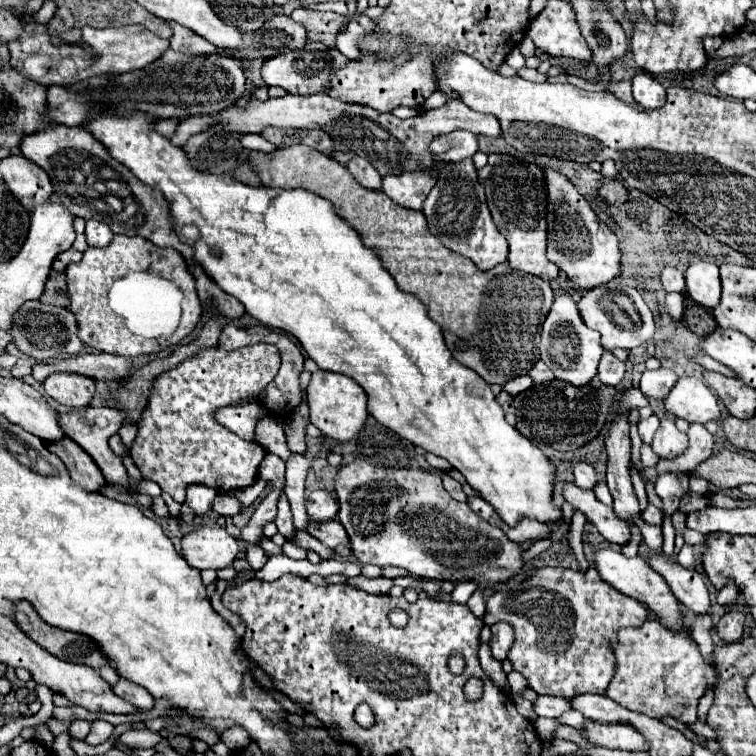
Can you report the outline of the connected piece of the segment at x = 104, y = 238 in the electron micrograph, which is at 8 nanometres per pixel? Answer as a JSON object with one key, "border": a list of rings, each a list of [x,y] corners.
{"border":[[[87,220],[85,238],[87,238],[87,244],[89,246],[93,246],[93,248],[105,248],[113,240],[113,232],[103,222]]]}

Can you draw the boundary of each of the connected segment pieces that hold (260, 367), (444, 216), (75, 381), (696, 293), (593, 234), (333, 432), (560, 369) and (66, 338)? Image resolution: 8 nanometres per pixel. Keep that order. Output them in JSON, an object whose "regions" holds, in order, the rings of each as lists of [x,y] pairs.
{"regions":[[[[251,344],[239,350],[221,350],[207,348],[201,354],[185,360],[177,368],[161,374],[155,380],[153,392],[149,396],[147,408],[139,422],[137,438],[131,446],[131,458],[141,470],[143,478],[153,480],[161,486],[163,492],[173,496],[177,502],[185,502],[185,488],[189,484],[205,484],[215,490],[233,492],[239,488],[247,488],[257,480],[259,464],[265,458],[265,450],[257,442],[247,442],[225,430],[225,426],[213,420],[213,412],[217,408],[229,406],[239,400],[255,400],[261,390],[277,376],[279,372],[279,350],[273,344]]],[[[471,160],[453,166],[439,166],[433,172],[439,174],[437,186],[423,202],[423,214],[427,218],[429,232],[441,240],[441,244],[465,258],[469,258],[479,270],[487,272],[507,260],[507,242],[493,226],[483,186],[477,180],[477,170]]],[[[51,374],[45,380],[45,392],[63,406],[83,408],[95,394],[95,382],[79,374]]],[[[693,262],[687,272],[687,294],[701,306],[713,308],[717,306],[721,298],[721,280],[719,280],[719,268],[713,262]]],[[[543,168],[543,174],[547,182],[547,258],[583,290],[617,278],[621,274],[617,236],[597,218],[589,202],[563,174],[551,168]]],[[[317,370],[311,376],[311,382],[307,386],[307,404],[309,404],[309,422],[317,426],[323,436],[347,442],[351,440],[365,424],[369,412],[367,412],[367,394],[363,388],[351,380],[349,376],[337,374],[337,372],[327,372],[327,370]]],[[[557,294],[553,308],[543,324],[541,332],[541,360],[553,370],[557,380],[563,380],[571,386],[585,386],[589,384],[597,374],[597,364],[603,354],[603,346],[599,342],[599,334],[591,328],[587,328],[581,322],[581,316],[577,314],[577,306],[571,294]]],[[[37,300],[25,302],[25,306],[21,306],[21,312],[17,312],[13,318],[11,334],[13,334],[13,342],[17,344],[17,348],[39,362],[61,358],[61,354],[73,356],[83,350],[83,342],[77,338],[75,316],[67,308],[39,306]]]]}

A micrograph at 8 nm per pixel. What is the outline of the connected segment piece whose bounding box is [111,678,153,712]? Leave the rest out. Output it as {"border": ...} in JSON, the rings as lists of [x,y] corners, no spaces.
{"border":[[[119,680],[113,688],[111,688],[119,698],[127,700],[129,704],[133,704],[139,712],[151,712],[153,710],[153,696],[143,688],[143,686],[137,686],[129,680]]]}

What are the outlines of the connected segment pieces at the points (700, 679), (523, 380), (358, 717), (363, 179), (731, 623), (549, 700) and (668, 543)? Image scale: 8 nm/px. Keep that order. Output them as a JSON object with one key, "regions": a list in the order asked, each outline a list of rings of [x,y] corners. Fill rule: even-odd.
{"regions":[[[[647,620],[639,628],[621,628],[617,642],[611,644],[615,654],[615,674],[605,690],[605,696],[619,702],[631,712],[641,712],[649,718],[673,716],[685,724],[695,722],[697,702],[709,684],[715,684],[715,666],[705,662],[693,638],[683,632],[663,628],[657,620]]],[[[519,376],[519,378],[513,378],[513,380],[509,380],[507,384],[503,384],[503,390],[509,392],[511,396],[517,396],[517,394],[521,394],[523,390],[527,390],[531,384],[533,384],[533,382],[531,382],[529,376]]],[[[360,704],[354,712],[354,720],[362,727],[368,728],[374,724],[374,716],[367,704]]],[[[355,156],[355,158],[349,162],[347,170],[355,176],[357,182],[361,182],[361,186],[365,186],[365,188],[369,188],[369,190],[381,190],[381,180],[383,180],[383,178],[379,176],[379,172],[377,172],[365,158]]],[[[733,606],[717,624],[719,640],[725,644],[739,642],[743,638],[743,626],[745,626],[745,612],[739,606]]],[[[539,696],[533,702],[533,710],[537,716],[543,718],[555,718],[559,714],[563,714],[565,710],[569,710],[569,700],[567,698],[553,698],[553,696]]],[[[665,518],[662,523],[662,533],[663,533],[663,546],[662,546],[662,552],[672,557],[674,554],[674,548],[675,548],[675,529],[672,525],[671,518]]]]}

